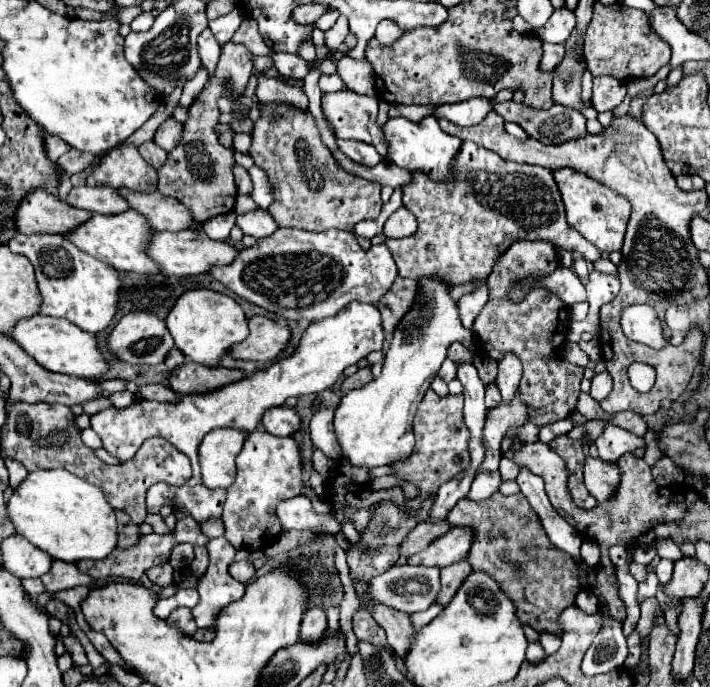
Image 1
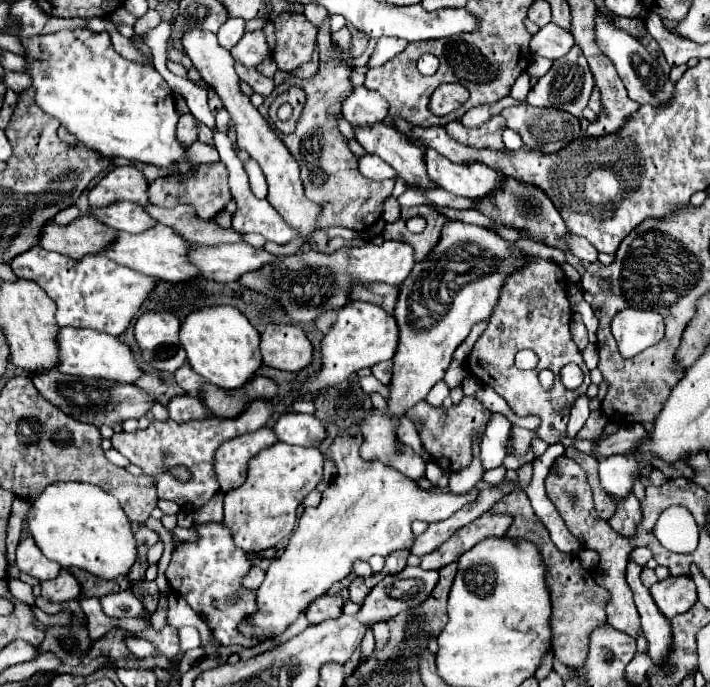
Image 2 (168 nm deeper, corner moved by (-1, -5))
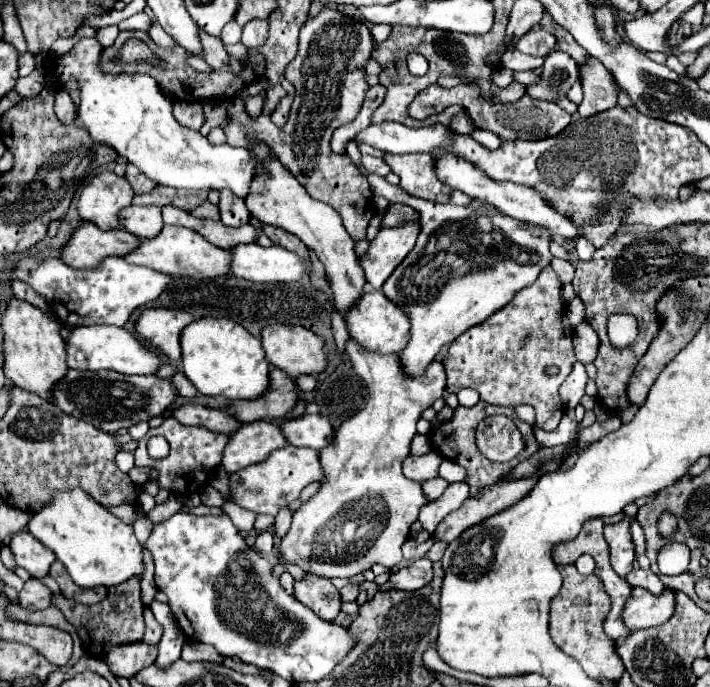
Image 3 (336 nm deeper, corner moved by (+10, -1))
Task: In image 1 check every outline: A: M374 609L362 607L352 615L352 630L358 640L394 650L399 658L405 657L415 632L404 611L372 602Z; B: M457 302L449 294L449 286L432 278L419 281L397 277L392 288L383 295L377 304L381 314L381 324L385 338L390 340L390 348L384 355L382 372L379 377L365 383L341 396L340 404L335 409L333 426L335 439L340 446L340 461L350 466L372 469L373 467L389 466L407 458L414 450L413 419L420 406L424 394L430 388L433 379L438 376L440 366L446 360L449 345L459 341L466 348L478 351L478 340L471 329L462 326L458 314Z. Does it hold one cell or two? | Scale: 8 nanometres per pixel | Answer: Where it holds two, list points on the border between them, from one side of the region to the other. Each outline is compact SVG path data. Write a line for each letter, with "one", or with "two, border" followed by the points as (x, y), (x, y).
A: two, border (369, 609), (369, 614), (385, 632), (388, 646)
B: two, border (419, 281), (419, 292), (415, 302), (395, 326), (390, 340)

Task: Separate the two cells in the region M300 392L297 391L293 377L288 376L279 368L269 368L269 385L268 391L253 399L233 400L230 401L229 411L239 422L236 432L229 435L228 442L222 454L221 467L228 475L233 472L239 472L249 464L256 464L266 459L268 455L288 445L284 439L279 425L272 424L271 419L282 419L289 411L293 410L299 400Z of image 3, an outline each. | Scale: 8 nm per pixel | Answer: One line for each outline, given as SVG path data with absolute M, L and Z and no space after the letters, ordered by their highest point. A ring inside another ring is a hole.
M271 367L268 391L253 399L230 401L228 410L239 425L256 420L282 419L293 410L300 395L293 377L279 368Z
M256 420L241 424L229 435L222 454L221 467L228 475L239 472L249 464L256 464L268 455L287 446L279 425L268 420Z

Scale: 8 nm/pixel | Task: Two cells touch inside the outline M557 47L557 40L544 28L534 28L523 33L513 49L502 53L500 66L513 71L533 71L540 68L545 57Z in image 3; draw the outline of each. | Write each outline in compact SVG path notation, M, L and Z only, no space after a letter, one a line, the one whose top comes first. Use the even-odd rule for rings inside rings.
M534 28L523 33L516 41L515 49L529 56L547 57L557 47L557 40L544 28Z
M513 48L503 51L500 66L513 71L533 71L544 62L545 57L529 56Z

